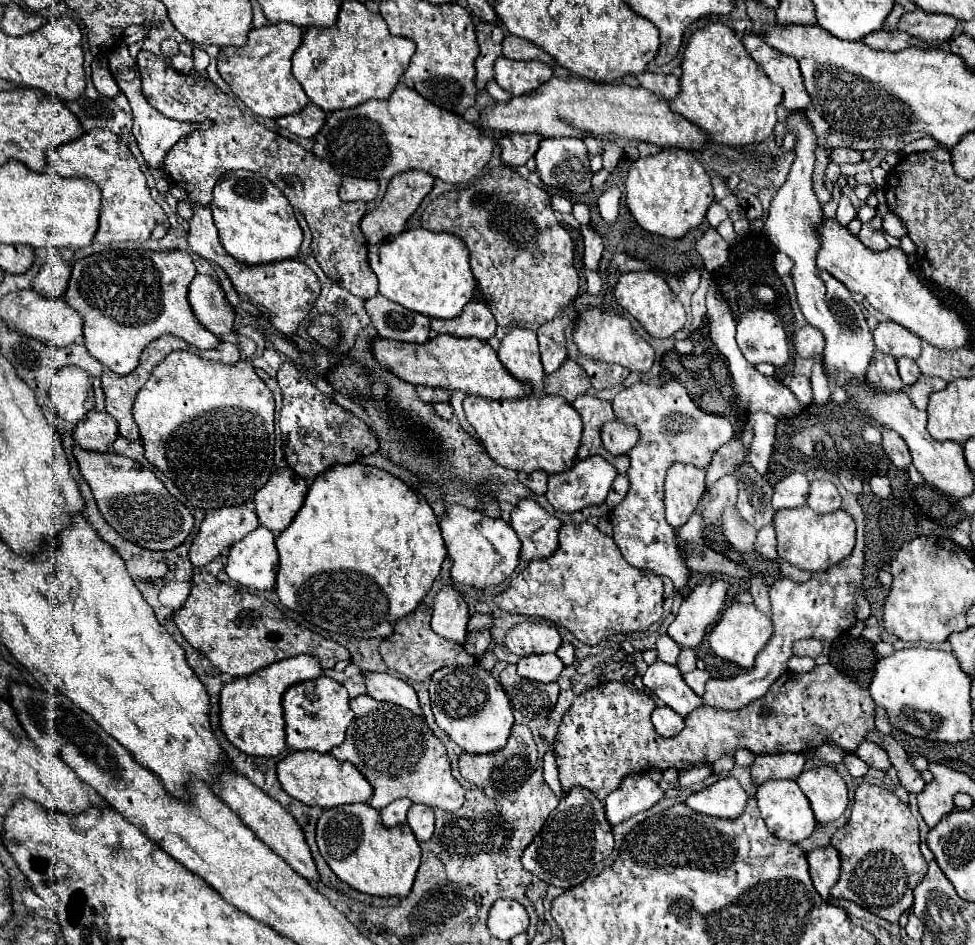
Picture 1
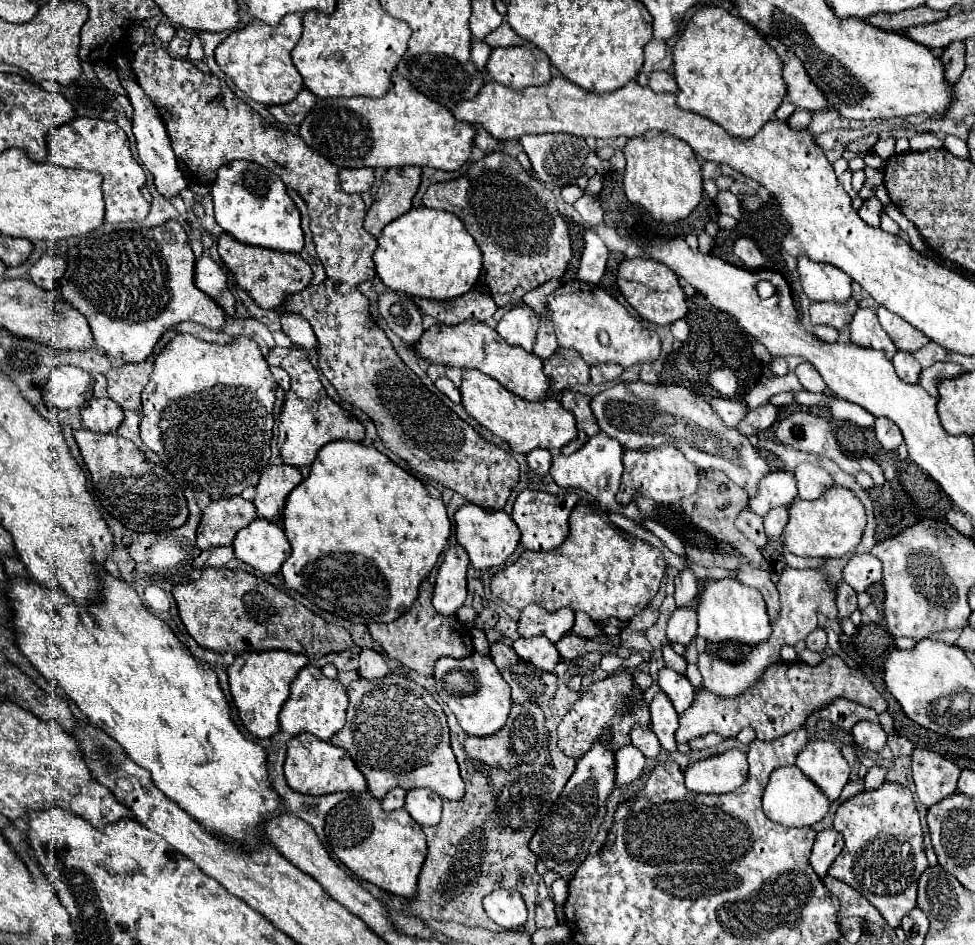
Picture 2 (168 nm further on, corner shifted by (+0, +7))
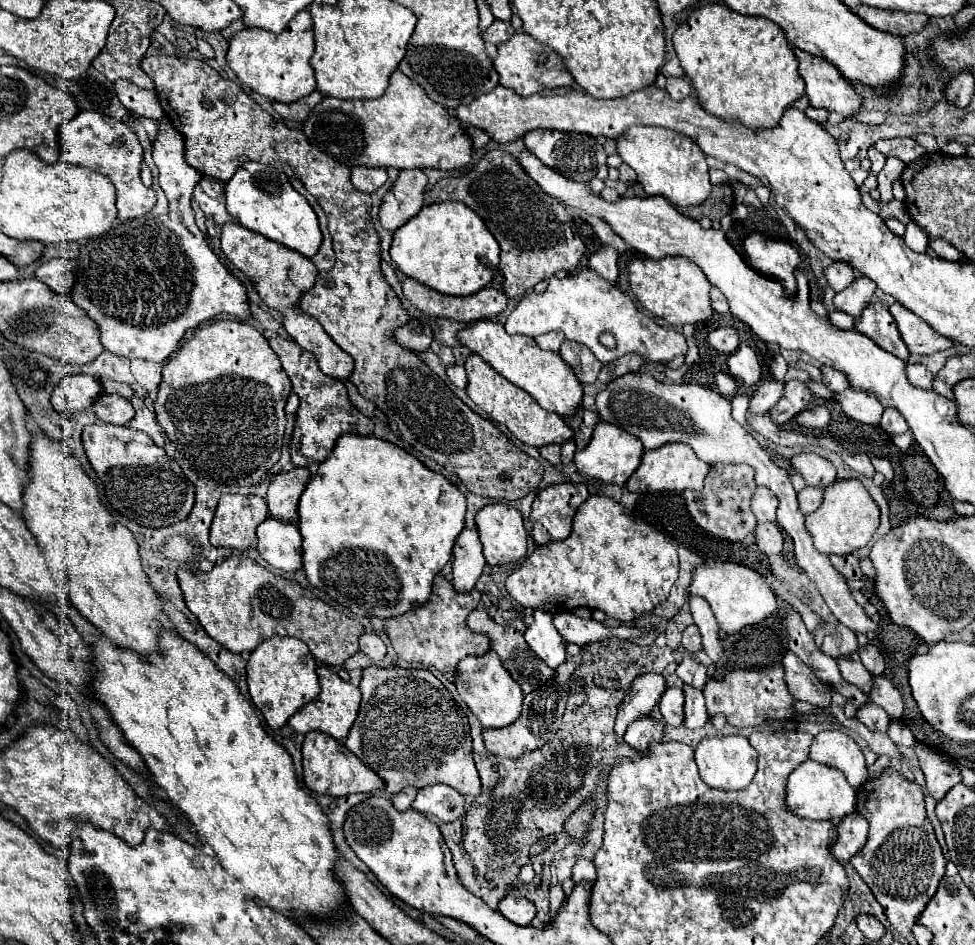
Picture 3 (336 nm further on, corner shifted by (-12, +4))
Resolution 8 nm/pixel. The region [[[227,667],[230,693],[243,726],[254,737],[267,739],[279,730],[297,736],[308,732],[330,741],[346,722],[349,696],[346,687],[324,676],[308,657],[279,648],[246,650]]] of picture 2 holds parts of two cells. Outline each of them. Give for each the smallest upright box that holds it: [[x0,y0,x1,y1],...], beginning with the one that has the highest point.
[[227,648,310,739],[278,662,348,741]]

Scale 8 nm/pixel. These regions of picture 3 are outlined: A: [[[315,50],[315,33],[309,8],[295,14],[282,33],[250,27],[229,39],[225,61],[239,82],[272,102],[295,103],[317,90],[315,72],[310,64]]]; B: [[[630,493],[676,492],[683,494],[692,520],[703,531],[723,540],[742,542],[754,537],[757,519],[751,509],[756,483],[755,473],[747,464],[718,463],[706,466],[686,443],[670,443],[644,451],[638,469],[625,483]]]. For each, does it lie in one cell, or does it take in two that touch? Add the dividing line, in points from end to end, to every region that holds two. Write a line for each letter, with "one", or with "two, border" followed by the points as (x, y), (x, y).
A: one
B: two, border (709, 466), (701, 488), (697, 490), (687, 489), (683, 493)

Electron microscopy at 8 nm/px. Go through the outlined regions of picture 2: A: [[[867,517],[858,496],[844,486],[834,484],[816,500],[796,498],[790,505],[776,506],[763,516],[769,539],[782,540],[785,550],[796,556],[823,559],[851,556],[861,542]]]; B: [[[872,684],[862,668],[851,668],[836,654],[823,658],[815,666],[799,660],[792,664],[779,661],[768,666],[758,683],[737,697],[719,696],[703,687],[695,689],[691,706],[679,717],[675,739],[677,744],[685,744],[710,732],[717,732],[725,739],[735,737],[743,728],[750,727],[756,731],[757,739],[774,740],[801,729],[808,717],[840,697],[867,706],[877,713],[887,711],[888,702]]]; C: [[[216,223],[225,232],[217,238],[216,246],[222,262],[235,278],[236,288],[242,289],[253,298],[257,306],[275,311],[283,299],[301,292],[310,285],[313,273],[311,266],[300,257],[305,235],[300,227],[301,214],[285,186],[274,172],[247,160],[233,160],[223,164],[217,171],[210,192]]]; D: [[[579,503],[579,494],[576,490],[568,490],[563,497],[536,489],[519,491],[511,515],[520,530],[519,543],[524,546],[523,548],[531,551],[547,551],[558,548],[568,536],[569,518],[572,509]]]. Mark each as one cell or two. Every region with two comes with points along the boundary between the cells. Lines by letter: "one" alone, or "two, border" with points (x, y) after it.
A: two, border (789, 505), (788, 518), (781, 535), (782, 539)
B: one
C: two, border (225, 232), (246, 244), (298, 253)
D: one

